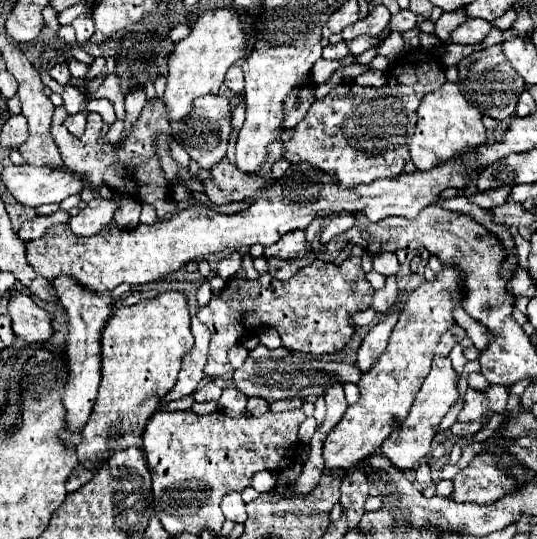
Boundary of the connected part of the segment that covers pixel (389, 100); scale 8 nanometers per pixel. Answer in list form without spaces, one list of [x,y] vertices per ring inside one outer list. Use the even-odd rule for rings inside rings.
[[[416,50],[410,54],[400,56],[392,68],[388,70],[388,84],[382,88],[362,88],[354,82],[336,86],[326,98],[316,100],[308,114],[298,122],[298,126],[292,130],[292,138],[282,144],[282,154],[288,162],[310,162],[312,166],[332,174],[336,182],[344,188],[352,188],[358,184],[368,184],[378,178],[396,178],[404,172],[406,162],[410,160],[408,142],[412,138],[412,130],[416,126],[416,110],[420,106],[420,100],[428,94],[440,88],[446,82],[444,68],[428,56],[426,50]]]

